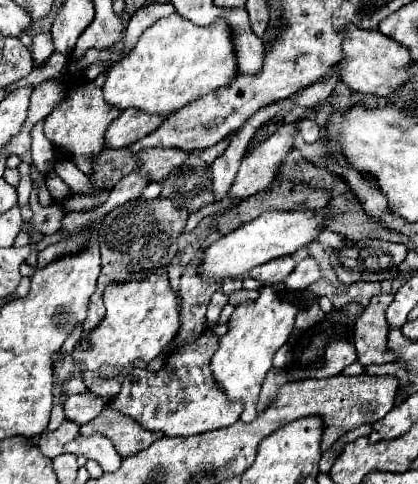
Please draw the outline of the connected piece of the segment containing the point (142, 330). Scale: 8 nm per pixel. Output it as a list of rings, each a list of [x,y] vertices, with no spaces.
[[[151,274],[149,278],[141,282],[123,282],[123,284],[111,284],[105,290],[105,308],[107,316],[103,322],[93,330],[89,342],[91,350],[83,352],[75,348],[73,360],[85,370],[99,372],[101,364],[111,366],[127,366],[133,360],[141,358],[145,362],[151,362],[155,356],[163,352],[163,348],[177,336],[181,322],[179,322],[179,296],[169,286],[167,274]]]

